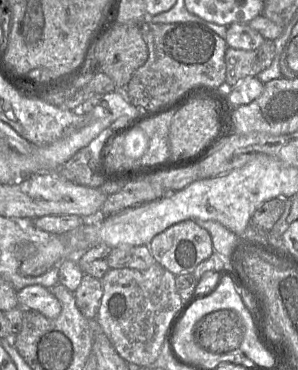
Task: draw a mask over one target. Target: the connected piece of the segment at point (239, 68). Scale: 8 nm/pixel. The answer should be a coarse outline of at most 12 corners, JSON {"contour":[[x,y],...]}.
{"contour":[[274,41],[255,50],[228,47],[225,83],[233,87],[271,65]]}

